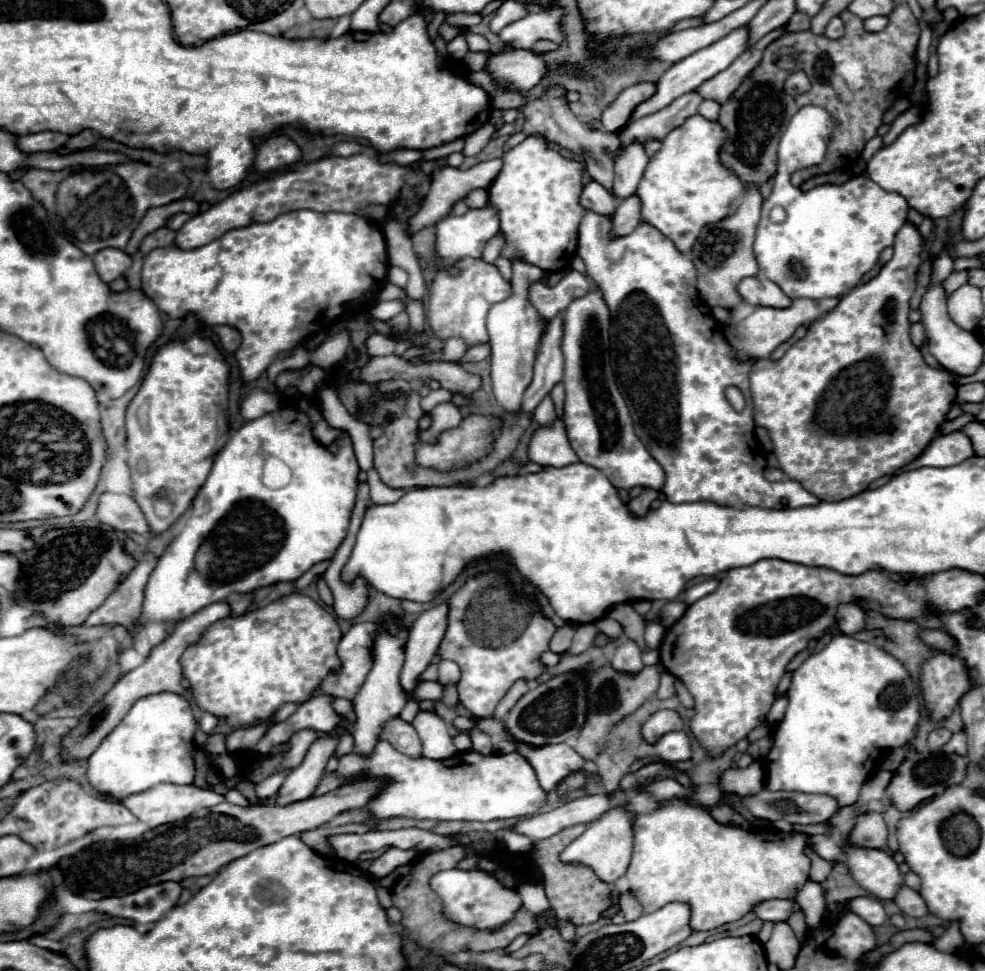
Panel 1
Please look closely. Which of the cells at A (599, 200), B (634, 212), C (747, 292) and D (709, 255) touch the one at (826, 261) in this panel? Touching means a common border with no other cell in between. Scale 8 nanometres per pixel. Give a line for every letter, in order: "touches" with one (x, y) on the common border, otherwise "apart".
A: apart
B: apart
C: touches (776, 285)
D: touches (754, 238)

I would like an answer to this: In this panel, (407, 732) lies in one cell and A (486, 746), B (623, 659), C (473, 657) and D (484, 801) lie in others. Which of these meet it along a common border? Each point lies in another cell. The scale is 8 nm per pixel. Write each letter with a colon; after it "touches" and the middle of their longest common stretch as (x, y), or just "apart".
A: apart
B: apart
C: apart
D: touches (398, 750)

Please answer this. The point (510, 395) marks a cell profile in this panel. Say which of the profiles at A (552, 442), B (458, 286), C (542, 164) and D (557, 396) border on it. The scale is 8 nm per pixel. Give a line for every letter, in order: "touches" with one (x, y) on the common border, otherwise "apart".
A: apart
B: touches (507, 297)
C: touches (530, 262)
D: apart

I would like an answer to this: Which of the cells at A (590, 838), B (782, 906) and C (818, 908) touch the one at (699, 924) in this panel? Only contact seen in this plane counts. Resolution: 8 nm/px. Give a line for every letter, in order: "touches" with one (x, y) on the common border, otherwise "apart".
A: touches (632, 846)
B: touches (772, 899)
C: touches (802, 888)

